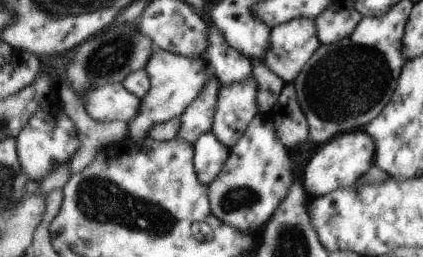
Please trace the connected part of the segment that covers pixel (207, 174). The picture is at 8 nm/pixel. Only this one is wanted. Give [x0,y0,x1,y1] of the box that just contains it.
[193,131,228,186]

